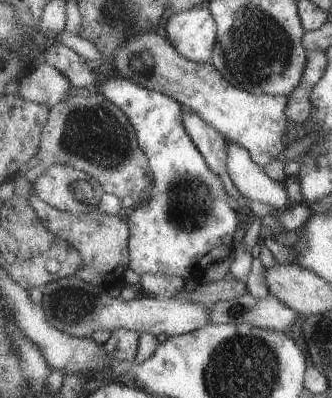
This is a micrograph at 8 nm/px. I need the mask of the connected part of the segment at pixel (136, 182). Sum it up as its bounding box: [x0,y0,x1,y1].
[24,90,155,200]

